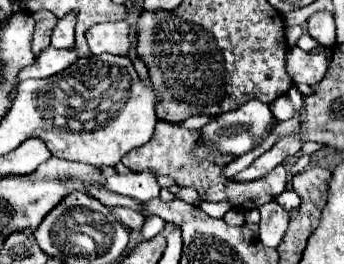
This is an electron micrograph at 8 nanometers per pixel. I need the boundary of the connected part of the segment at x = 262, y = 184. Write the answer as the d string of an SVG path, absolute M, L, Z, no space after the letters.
M157 121L155 133L151 141L123 157L123 165L131 171L151 171L155 175L167 175L175 181L175 185L181 187L193 187L203 201L231 201L239 209L257 209L267 201L273 201L277 195L281 195L288 185L288 175L285 175L285 167L277 165L271 173L267 173L261 179L255 181L235 181L231 177L223 175L223 167L233 159L231 155L211 153L209 159L195 159L193 151L201 143L199 131L189 131L181 125L169 123L169 121Z

